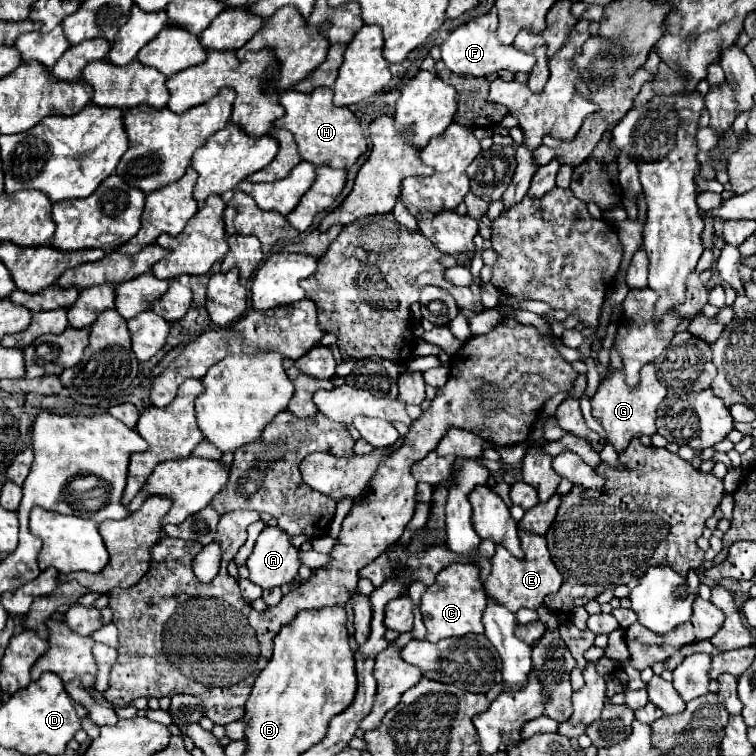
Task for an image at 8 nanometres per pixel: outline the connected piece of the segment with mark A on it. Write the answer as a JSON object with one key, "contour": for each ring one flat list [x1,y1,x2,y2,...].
{"contour":[[265,527,261,531,257,545,247,559,249,579,263,589,291,583,299,567,299,551,291,545,289,535,277,527]]}

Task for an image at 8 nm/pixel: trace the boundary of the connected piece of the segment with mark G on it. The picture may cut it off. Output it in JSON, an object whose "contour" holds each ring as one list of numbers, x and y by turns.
{"contour":[[649,363,641,369,641,385,637,389,629,389,625,385,623,371,613,371,613,373,609,373,609,377,605,381,601,381,595,397,591,399,593,417,603,425,603,429,607,433,607,441,615,447,617,453,621,453,627,449,631,439,641,437,641,435,651,437,657,433,657,425,655,425,657,407,665,399,665,395,667,395,667,389,657,381,653,363]]}

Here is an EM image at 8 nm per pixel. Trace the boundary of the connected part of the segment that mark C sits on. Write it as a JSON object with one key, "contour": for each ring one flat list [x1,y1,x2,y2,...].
{"contour":[[453,563,447,569,443,569,437,575,437,581,427,587,427,591,421,595,421,613,423,623,427,627,427,639,431,643,437,643,445,637,463,637,469,633,483,633,483,611,487,605,487,595,483,591,481,575,473,565,461,565]]}

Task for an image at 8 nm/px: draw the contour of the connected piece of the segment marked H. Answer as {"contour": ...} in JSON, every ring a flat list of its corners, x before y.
{"contour":[[329,87,313,89,313,93,299,93,289,89,289,93,281,95,285,115,275,121,275,127,285,127,293,133,303,161,335,169,349,169,367,151,367,141,359,119,347,107,335,107,331,99,333,91]]}

